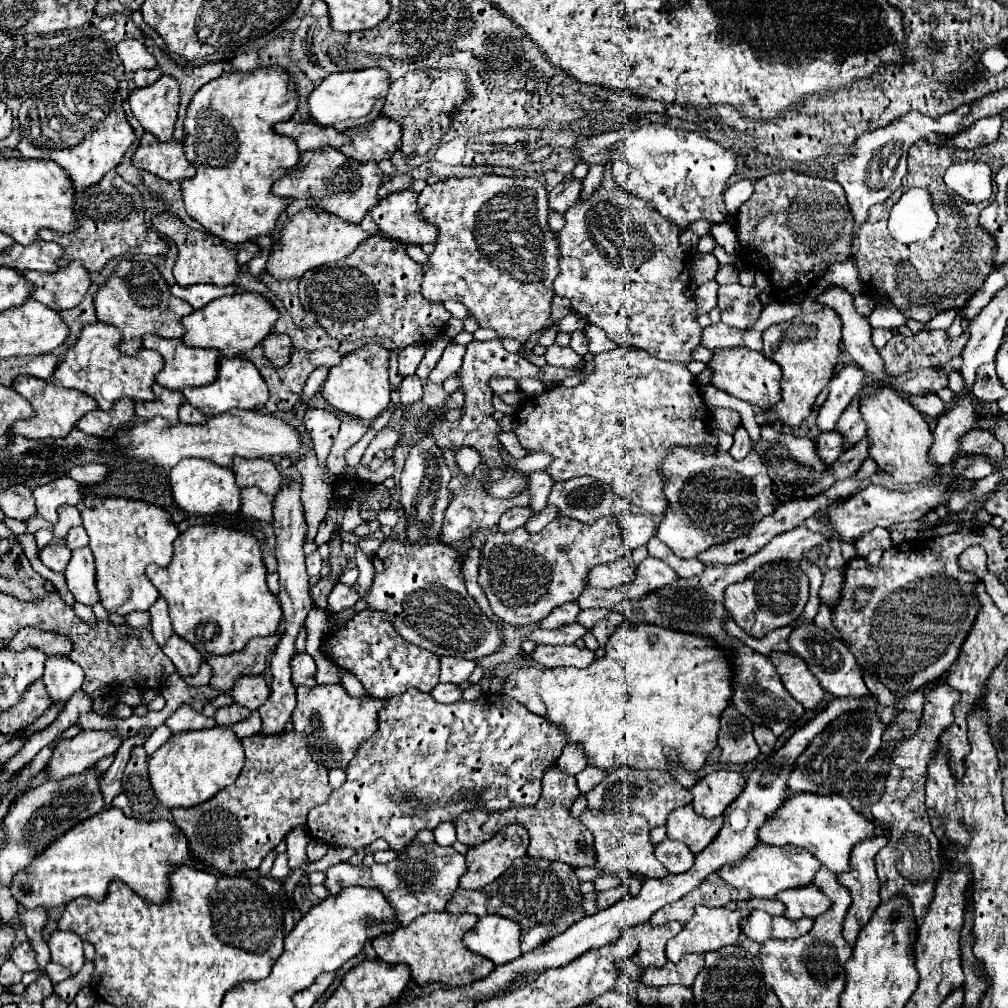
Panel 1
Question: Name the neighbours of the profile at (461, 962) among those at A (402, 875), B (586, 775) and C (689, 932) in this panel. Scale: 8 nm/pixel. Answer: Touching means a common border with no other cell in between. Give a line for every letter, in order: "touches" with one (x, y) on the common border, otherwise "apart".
A: touches (423, 914)
B: apart
C: apart

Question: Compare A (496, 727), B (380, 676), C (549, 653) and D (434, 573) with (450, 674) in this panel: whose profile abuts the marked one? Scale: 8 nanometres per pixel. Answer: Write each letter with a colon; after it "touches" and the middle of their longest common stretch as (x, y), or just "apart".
A: apart
B: touches (439, 669)
C: apart
D: touches (458, 657)

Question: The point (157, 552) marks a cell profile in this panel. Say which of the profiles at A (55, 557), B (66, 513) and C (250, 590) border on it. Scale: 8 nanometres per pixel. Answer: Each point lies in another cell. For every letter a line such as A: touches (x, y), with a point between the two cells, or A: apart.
A: apart
B: touches (81, 516)
C: touches (160, 566)

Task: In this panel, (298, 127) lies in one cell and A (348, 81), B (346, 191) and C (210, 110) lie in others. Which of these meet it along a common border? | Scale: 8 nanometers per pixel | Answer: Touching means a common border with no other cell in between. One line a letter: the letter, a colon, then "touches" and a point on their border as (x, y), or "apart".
A: touches (325, 125)
B: touches (320, 147)
C: touches (287, 135)

